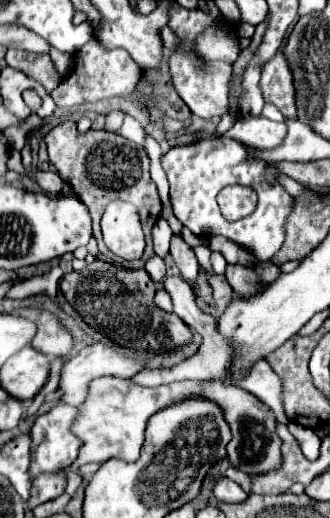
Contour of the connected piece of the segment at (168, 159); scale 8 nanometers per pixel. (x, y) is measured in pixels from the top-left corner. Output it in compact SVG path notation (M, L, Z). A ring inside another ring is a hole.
M217 137L217 139L201 139L195 145L183 145L183 147L171 147L163 155L163 169L169 179L169 197L175 211L175 217L189 227L195 235L213 237L223 235L229 241L237 243L239 247L245 247L257 261L267 263L271 257L279 251L279 245L285 241L285 225L289 219L289 213L293 211L293 199L285 191L285 187L277 181L281 171L277 165L267 163L263 159L253 157L255 147L245 145L237 139ZM225 185L247 185L253 187L259 195L257 209L239 219L239 221L227 221L221 217L219 205L215 201L217 193Z

